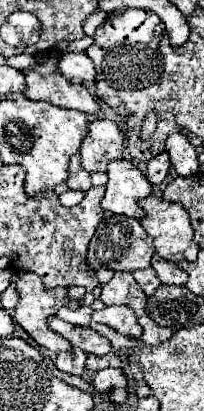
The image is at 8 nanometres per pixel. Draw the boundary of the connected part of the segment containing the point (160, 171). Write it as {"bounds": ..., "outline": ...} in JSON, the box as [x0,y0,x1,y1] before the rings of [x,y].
{"bounds":[147,152,169,184],"outline":[[[161,152],[161,154],[157,154],[149,164],[147,164],[147,180],[151,182],[151,184],[159,184],[165,176],[167,176],[167,172],[169,172],[169,154],[167,152]]]}

